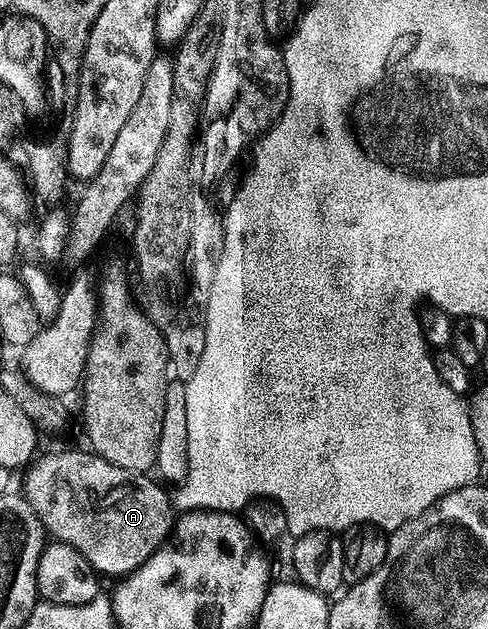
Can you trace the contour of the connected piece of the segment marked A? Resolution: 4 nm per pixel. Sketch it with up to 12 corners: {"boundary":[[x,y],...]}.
{"boundary":[[39,455],[24,495],[57,543],[121,578],[167,543],[153,475]]}

